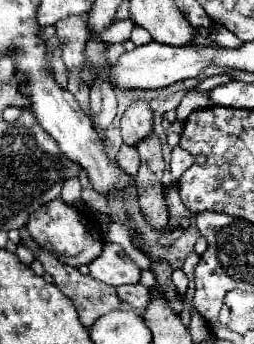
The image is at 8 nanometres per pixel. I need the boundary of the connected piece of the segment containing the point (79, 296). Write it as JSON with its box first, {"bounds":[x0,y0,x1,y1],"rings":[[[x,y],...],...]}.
{"bounds":[20,228,122,328],"rings":[[[26,228],[20,230],[20,238],[22,238],[22,240],[26,242],[26,246],[36,254],[36,258],[44,264],[46,272],[54,278],[54,284],[62,290],[62,294],[68,296],[68,298],[74,302],[76,312],[78,312],[80,322],[82,322],[84,328],[90,328],[100,316],[104,316],[104,314],[108,314],[108,312],[120,308],[122,302],[120,302],[120,298],[118,298],[118,294],[116,294],[116,288],[112,288],[112,286],[108,286],[108,284],[104,284],[104,282],[98,282],[98,280],[94,280],[92,276],[84,276],[78,268],[64,266],[58,258],[52,258],[46,250],[40,250],[38,246],[34,246],[34,242],[32,242],[32,238],[30,238],[30,234],[28,234]]]}

